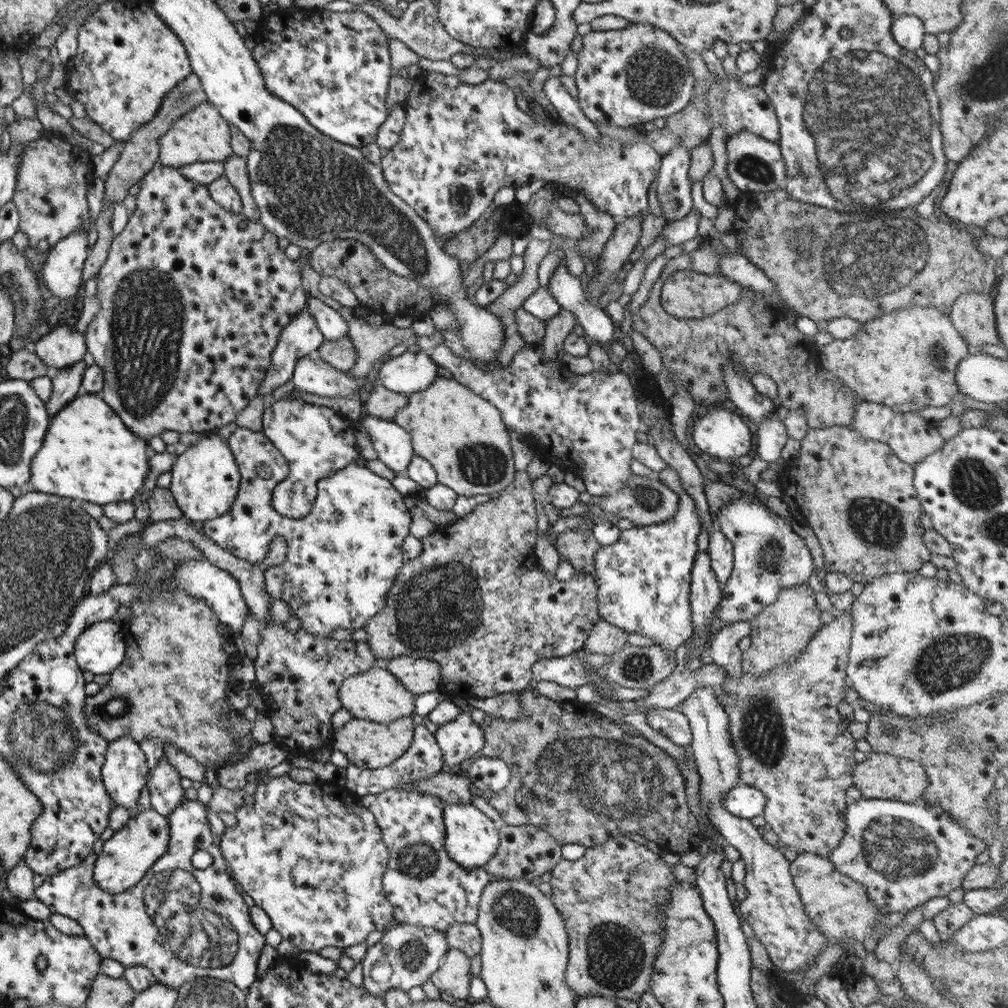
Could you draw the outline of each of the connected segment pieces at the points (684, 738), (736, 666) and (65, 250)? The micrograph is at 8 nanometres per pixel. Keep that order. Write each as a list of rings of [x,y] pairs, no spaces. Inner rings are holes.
[[[645,708],[645,721],[655,731],[679,747],[690,748],[691,730],[687,717],[679,709]]]
[[[748,621],[733,622],[733,624],[721,627],[710,641],[710,653],[712,662],[723,667],[730,678],[742,676],[740,670],[740,651],[737,642],[745,638],[750,632]]]
[[[77,230],[53,245],[40,268],[41,280],[58,302],[73,298],[81,286],[81,274],[87,257],[87,232]]]

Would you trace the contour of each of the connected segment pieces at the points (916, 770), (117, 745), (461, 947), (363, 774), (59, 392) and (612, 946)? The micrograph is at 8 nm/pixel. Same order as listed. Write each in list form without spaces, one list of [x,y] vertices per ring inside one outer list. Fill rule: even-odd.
[[[870,750],[866,759],[853,767],[852,786],[859,790],[862,798],[913,803],[921,798],[921,793],[927,786],[927,778],[924,768],[919,763]]]
[[[127,736],[107,742],[100,775],[107,796],[131,815],[140,810],[137,797],[148,774],[138,743]]]
[[[455,923],[443,932],[448,949],[460,951],[466,957],[475,957],[480,953],[481,938],[474,923]]]
[[[415,726],[413,729],[412,741],[407,750],[391,764],[376,769],[361,769],[355,765],[347,765],[345,772],[344,787],[349,789],[359,798],[365,795],[374,795],[384,789],[413,790],[411,785],[415,779],[423,779],[427,775],[433,775],[441,771],[443,763],[442,754],[434,735],[429,733],[424,726]]]
[[[79,360],[71,366],[57,369],[50,374],[51,393],[47,403],[44,404],[49,422],[63,406],[76,397],[85,367],[83,360]]]
[[[619,834],[603,844],[585,847],[585,853],[577,860],[559,859],[550,874],[548,883],[551,885],[551,894],[548,900],[560,915],[568,939],[567,986],[577,997],[601,996],[613,1000],[623,998],[631,1002],[639,1001],[639,997],[649,990],[649,975],[662,942],[663,926],[656,922],[656,916],[660,914],[660,908],[668,904],[668,886],[672,886],[675,880],[669,866],[659,854],[654,854],[645,845]]]

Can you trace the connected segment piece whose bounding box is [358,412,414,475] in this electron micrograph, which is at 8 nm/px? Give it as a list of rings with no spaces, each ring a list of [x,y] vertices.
[[[363,412],[358,422],[363,426],[377,459],[395,475],[404,474],[409,465],[413,448],[407,432],[393,421],[377,419]]]

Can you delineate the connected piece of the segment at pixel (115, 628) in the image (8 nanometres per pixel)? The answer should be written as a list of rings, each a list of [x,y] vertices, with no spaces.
[[[113,620],[89,624],[73,642],[78,668],[92,675],[110,674],[125,658],[121,625]]]

